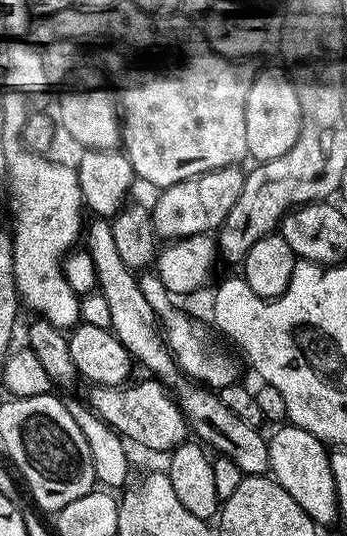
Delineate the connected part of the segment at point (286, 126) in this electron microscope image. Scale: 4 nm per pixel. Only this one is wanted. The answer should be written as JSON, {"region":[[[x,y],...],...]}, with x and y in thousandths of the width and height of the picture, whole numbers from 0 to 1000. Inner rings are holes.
{"region":[[[824,131],[755,132],[735,142],[718,166],[718,181],[706,188],[706,263],[712,285],[726,299],[772,304],[844,278],[844,263],[856,263],[856,248],[867,248],[867,196],[856,190],[856,166],[844,166],[839,142]]]}

